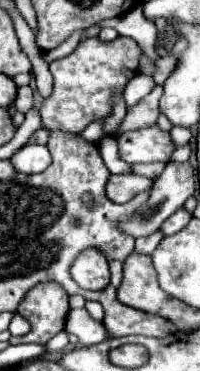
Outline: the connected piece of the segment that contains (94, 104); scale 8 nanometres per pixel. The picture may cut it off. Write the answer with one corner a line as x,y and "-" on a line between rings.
98,37
78,45
68,57
50,63
54,77
54,91
40,109
42,125
50,131
82,133
92,121
104,119
112,113
116,97
124,95
126,83
138,75
138,59
142,55
140,45
130,37
116,37
116,41
104,43

